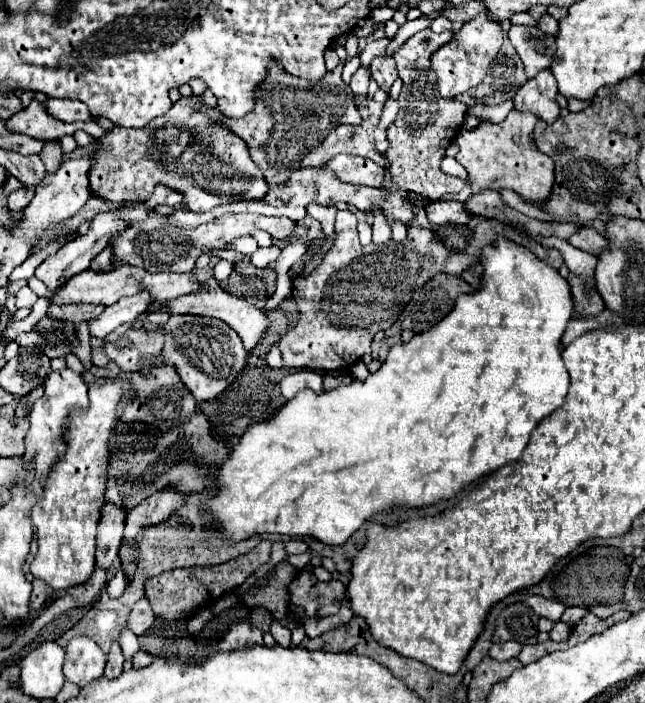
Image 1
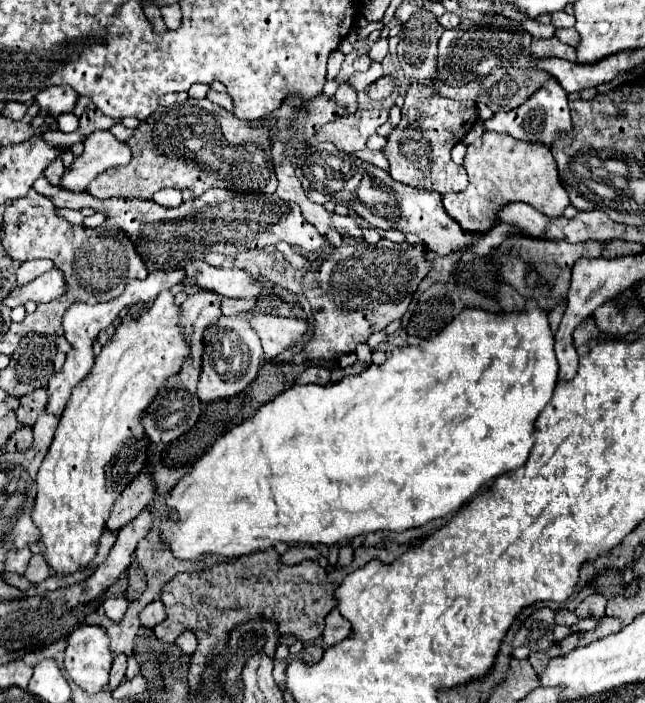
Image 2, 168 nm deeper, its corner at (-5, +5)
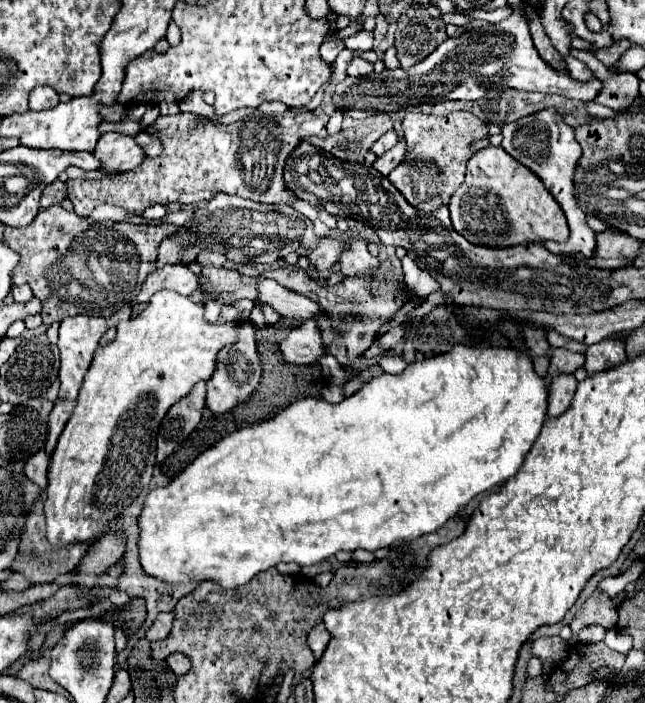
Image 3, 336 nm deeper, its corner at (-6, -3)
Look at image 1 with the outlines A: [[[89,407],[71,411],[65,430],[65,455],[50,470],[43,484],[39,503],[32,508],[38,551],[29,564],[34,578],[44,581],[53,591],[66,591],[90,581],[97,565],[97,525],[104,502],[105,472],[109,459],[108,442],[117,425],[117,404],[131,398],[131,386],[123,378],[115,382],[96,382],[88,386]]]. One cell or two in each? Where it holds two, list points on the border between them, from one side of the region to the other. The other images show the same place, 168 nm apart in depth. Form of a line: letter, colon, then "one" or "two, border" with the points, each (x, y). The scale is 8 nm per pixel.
A: one

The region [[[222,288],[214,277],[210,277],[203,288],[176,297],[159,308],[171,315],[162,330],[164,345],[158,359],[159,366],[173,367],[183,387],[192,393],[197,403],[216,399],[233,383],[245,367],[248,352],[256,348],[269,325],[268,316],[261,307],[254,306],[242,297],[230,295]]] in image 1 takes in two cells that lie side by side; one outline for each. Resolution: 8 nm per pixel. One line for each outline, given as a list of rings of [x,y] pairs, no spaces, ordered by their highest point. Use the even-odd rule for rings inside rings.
[[[210,277],[204,283],[203,288],[188,292],[186,295],[181,295],[181,297],[176,297],[176,299],[162,304],[162,307],[159,309],[165,309],[171,316],[189,314],[221,319],[221,321],[224,321],[224,323],[232,327],[232,330],[236,331],[236,334],[238,334],[241,339],[241,343],[244,344],[244,348],[249,352],[256,348],[262,336],[265,335],[265,331],[267,331],[269,325],[268,316],[261,307],[254,306],[254,304],[249,303],[249,301],[242,297],[230,295],[229,292],[227,293],[227,291],[222,288],[214,277]]]
[[[177,314],[169,317],[168,323],[162,330],[164,336],[164,345],[160,354],[159,366],[169,366],[176,370],[180,376],[183,387],[186,387],[192,393],[197,403],[206,400],[216,399],[220,393],[224,392],[242,369],[245,367],[248,352],[241,343],[236,331],[221,319],[209,318],[203,315]]]

